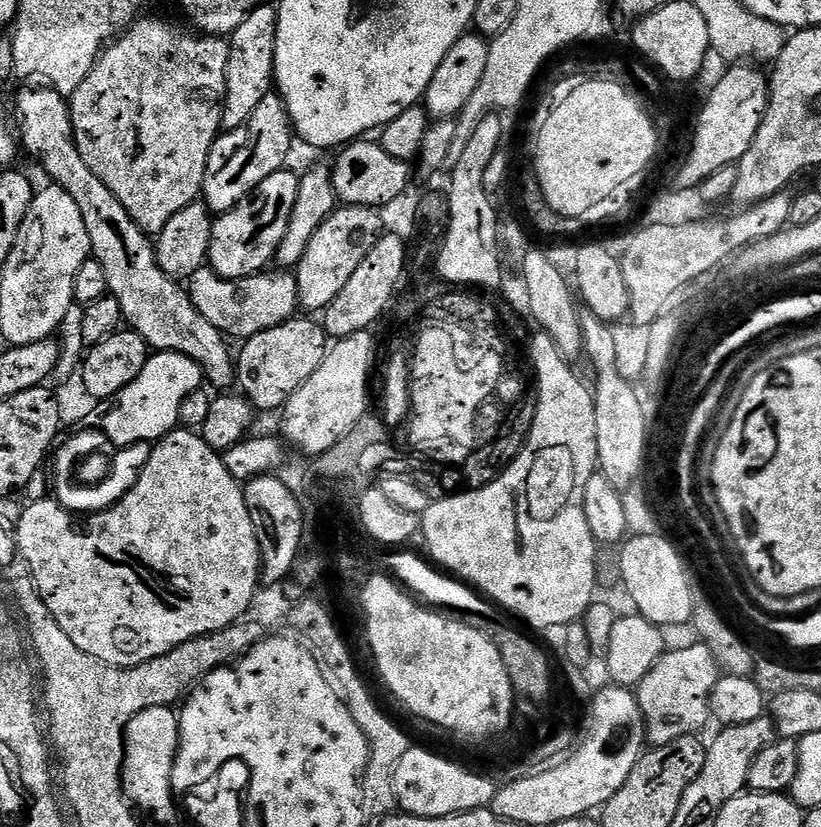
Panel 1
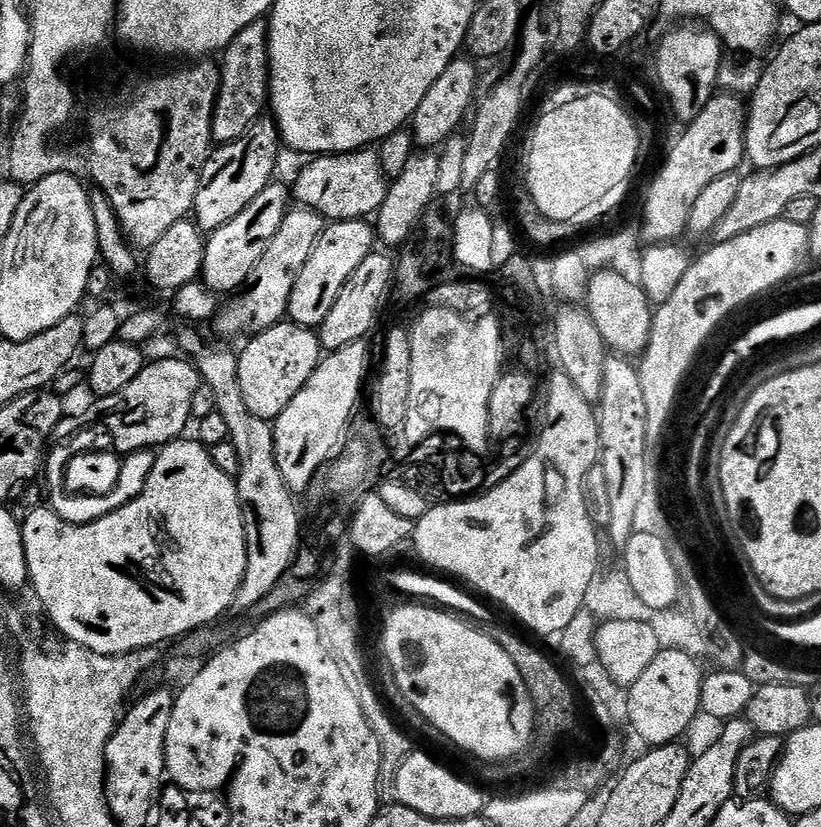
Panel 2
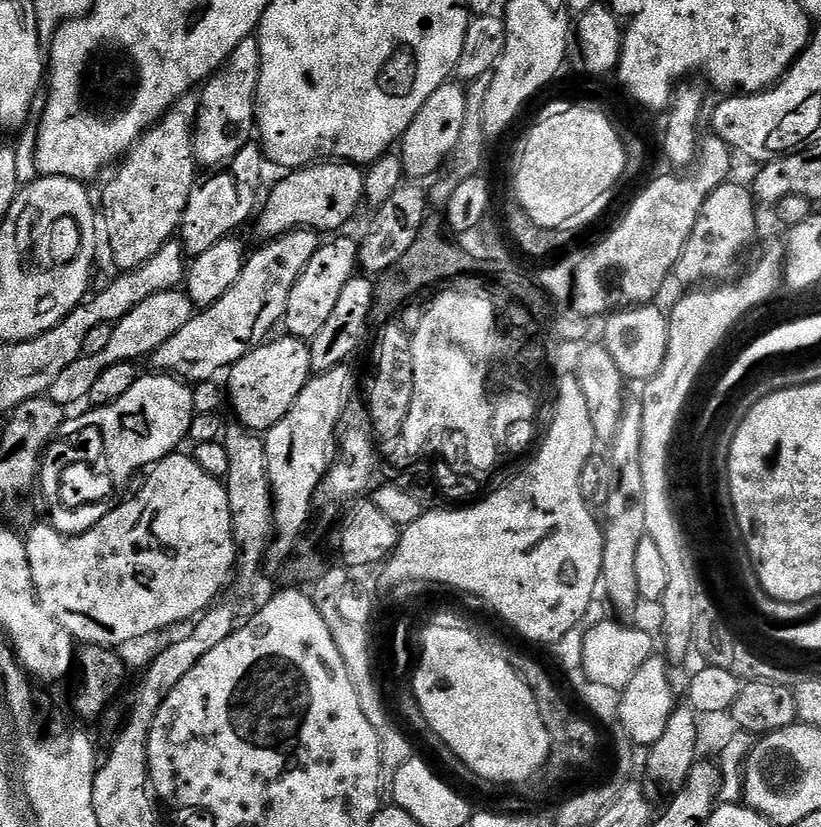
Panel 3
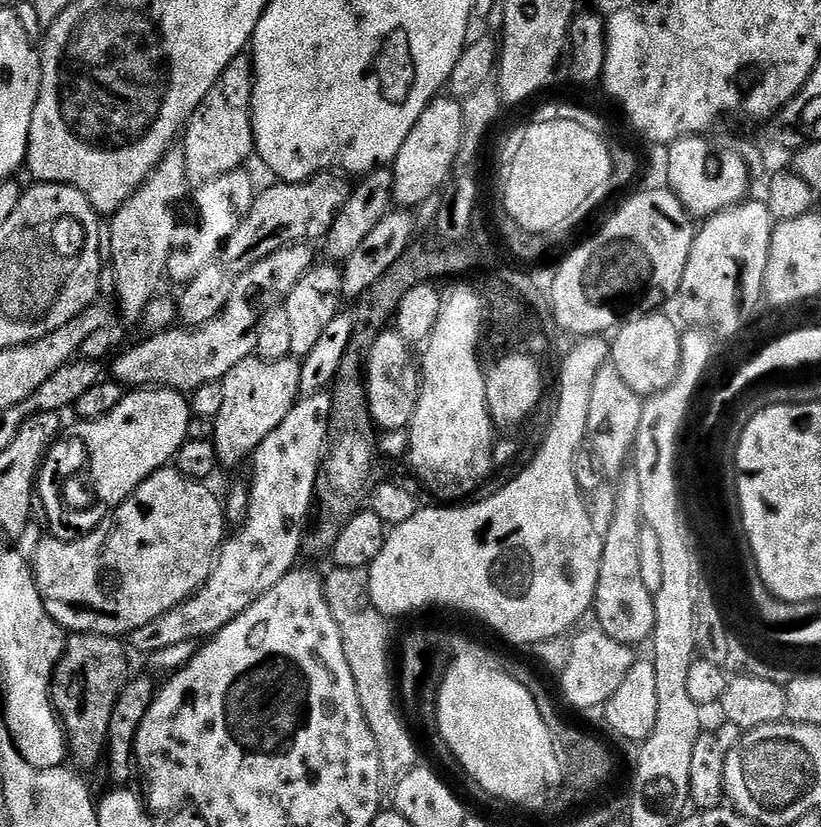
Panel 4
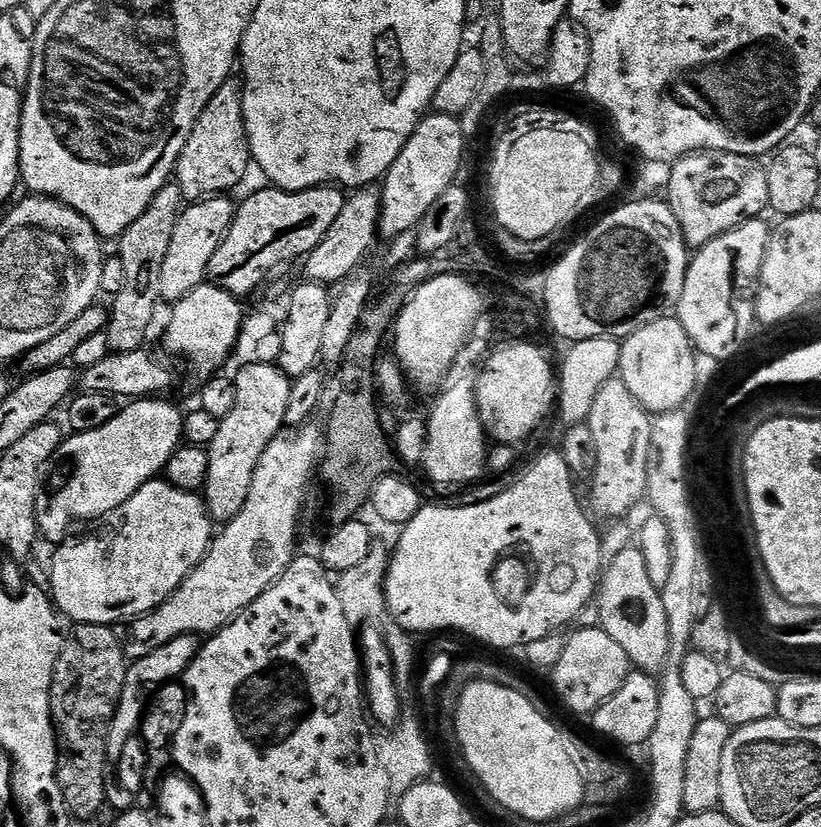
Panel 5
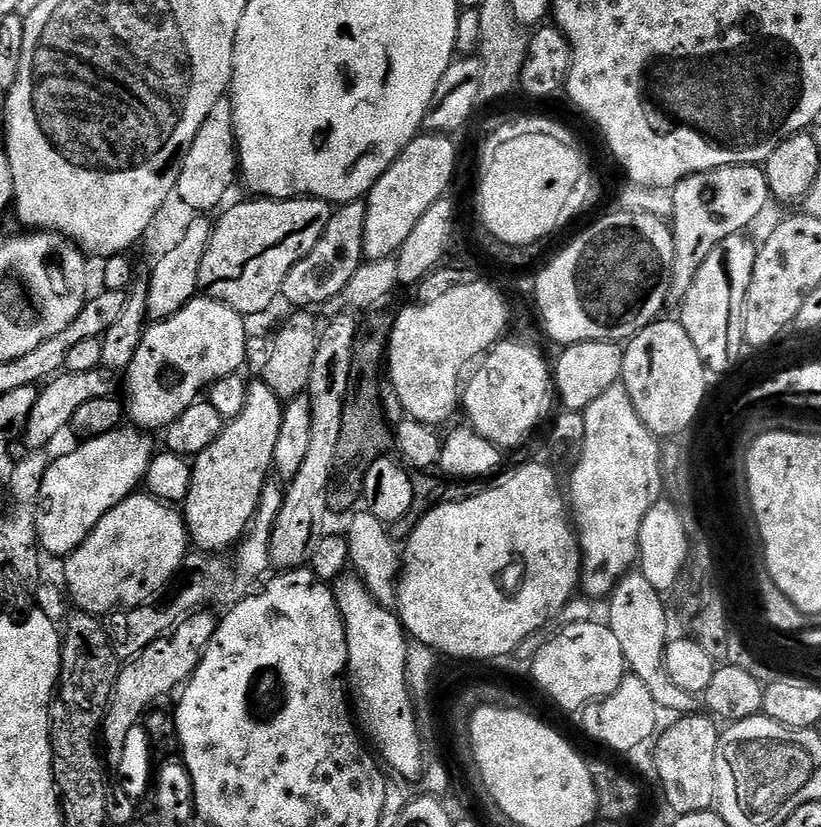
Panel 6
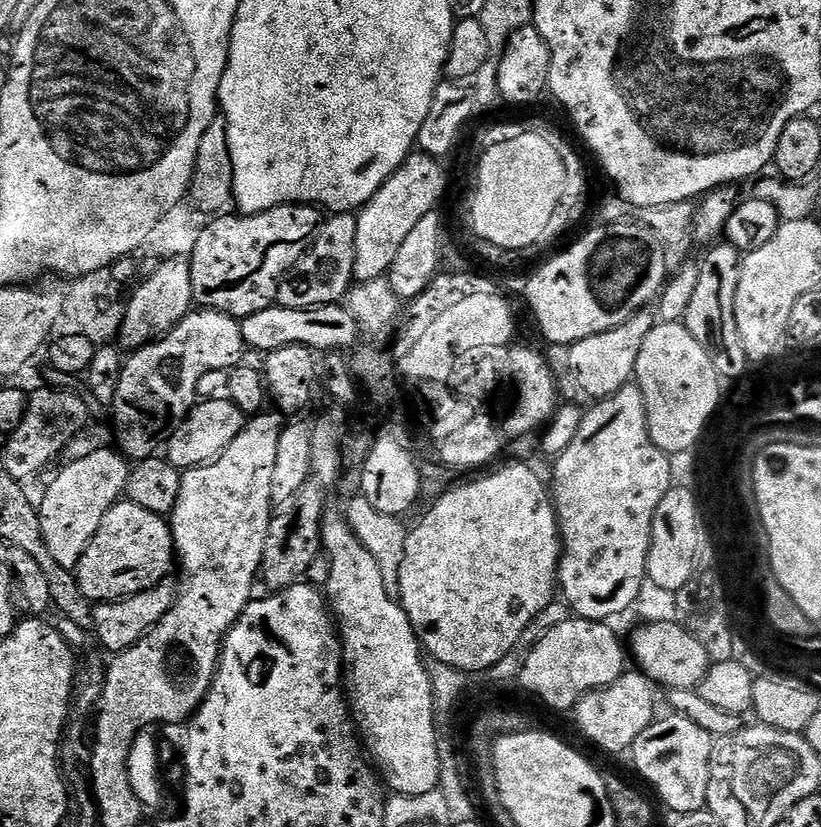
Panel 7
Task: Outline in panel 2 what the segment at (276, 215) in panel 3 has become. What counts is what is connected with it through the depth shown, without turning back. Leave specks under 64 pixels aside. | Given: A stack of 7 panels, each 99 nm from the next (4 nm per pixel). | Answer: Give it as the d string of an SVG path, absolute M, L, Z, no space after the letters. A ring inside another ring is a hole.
M376 150L338 152L317 156L296 176L296 185L290 188L295 203L316 209L325 221L362 220L375 217L382 202L386 202L390 178L380 165L380 154Z

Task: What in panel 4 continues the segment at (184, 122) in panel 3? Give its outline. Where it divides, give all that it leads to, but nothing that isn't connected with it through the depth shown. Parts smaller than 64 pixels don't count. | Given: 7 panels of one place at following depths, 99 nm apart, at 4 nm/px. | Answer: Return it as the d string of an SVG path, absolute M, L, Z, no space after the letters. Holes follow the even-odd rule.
M170 150L162 158L158 167L149 174L146 182L135 192L118 211L111 213L112 229L107 229L106 248L112 251L110 264L116 270L116 291L115 295L120 296L120 312L128 320L139 321L148 309L148 303L152 297L161 291L160 279L165 279L170 262L170 250L174 246L174 234L178 217L176 207L189 195L190 185L186 174L186 158L183 151Z

